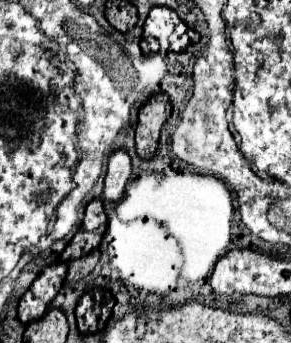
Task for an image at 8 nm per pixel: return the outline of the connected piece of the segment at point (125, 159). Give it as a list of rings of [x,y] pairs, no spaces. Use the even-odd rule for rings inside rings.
[[[116,150],[110,154],[108,170],[106,170],[106,186],[104,186],[104,198],[118,202],[124,194],[124,186],[132,174],[132,160],[126,150]]]

